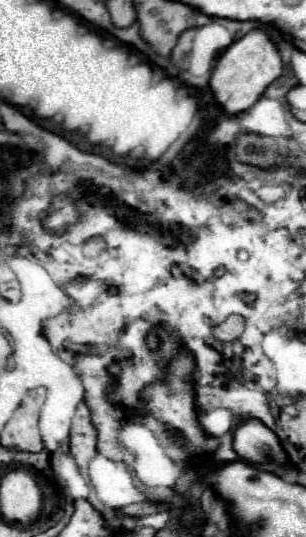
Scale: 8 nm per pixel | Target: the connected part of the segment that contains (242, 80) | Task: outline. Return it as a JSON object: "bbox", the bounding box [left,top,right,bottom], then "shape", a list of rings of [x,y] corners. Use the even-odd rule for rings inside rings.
{"bbox":[210,28,282,116],"shape":[[[254,28],[244,38],[236,40],[232,46],[224,50],[224,54],[218,58],[218,64],[212,70],[210,86],[218,104],[228,114],[234,116],[252,108],[266,92],[266,88],[280,76],[282,76],[282,60],[278,46],[272,42],[270,34],[264,28]]]}

